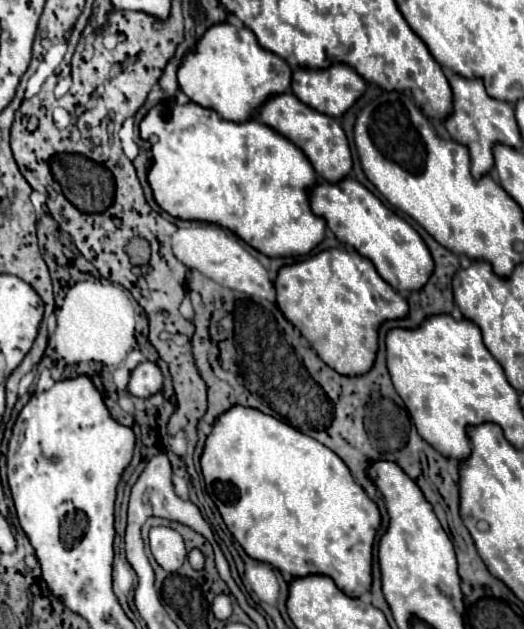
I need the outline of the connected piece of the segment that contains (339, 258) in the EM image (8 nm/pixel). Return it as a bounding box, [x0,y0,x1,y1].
[274,248,408,376]

